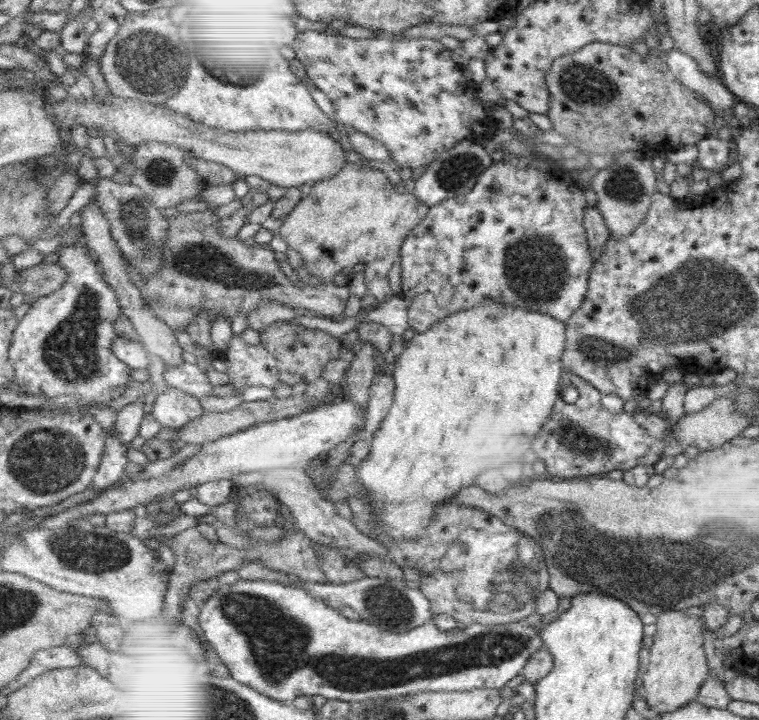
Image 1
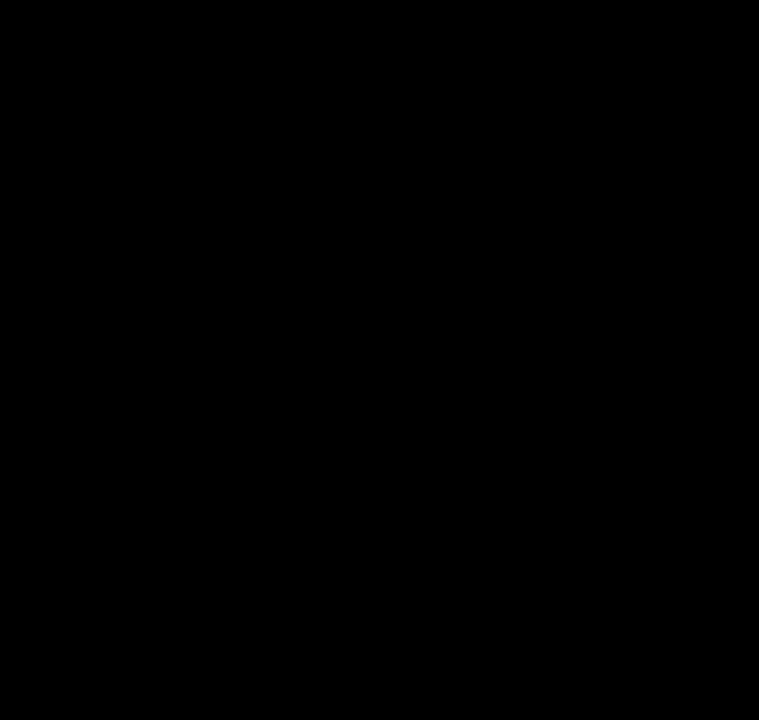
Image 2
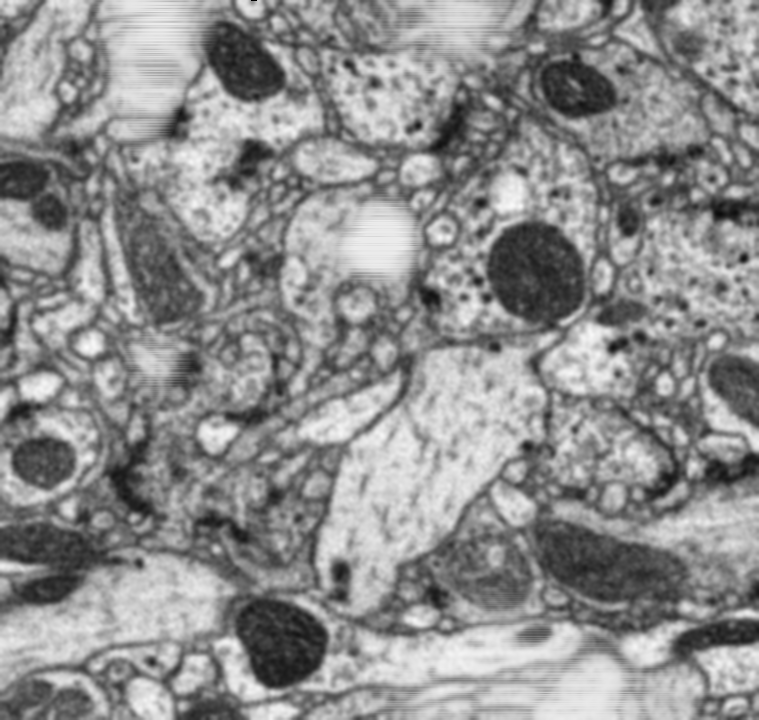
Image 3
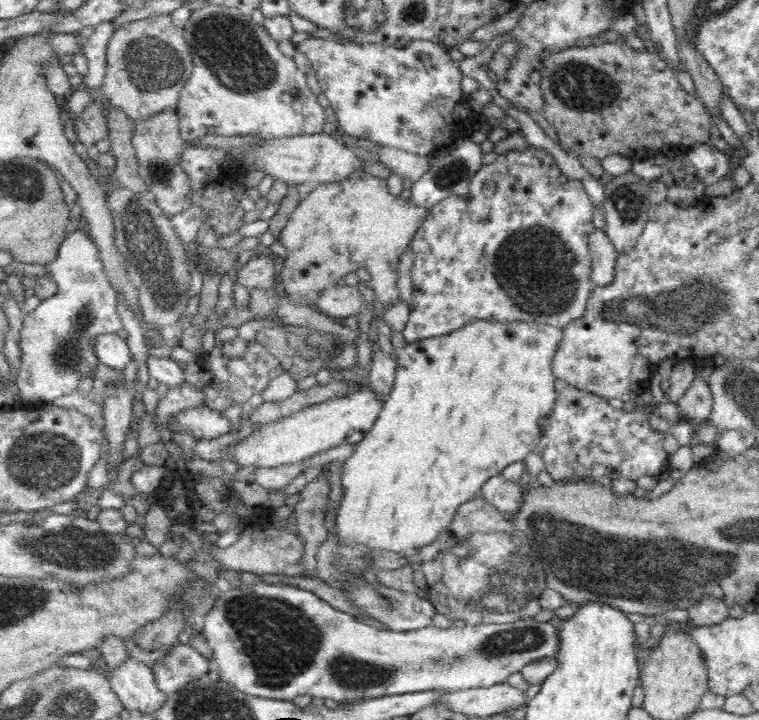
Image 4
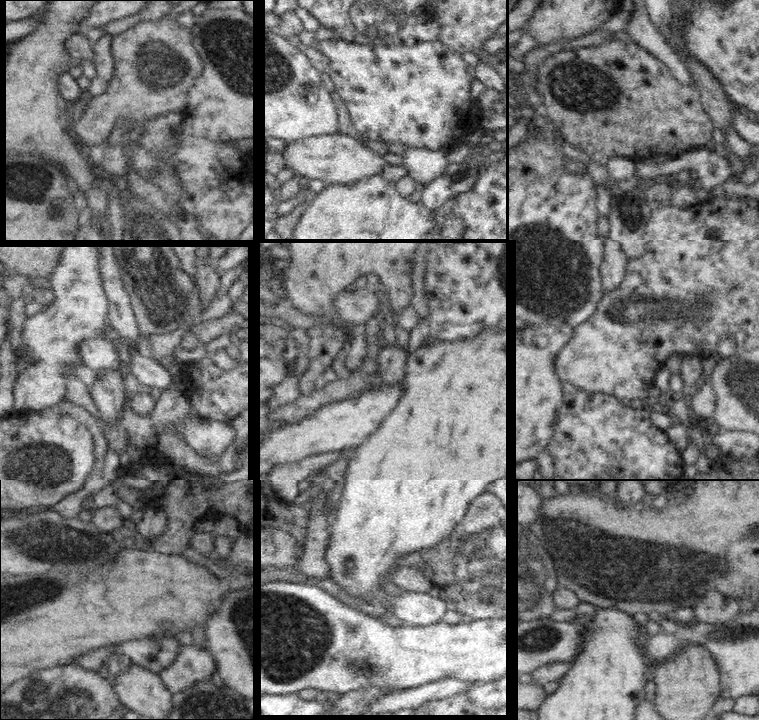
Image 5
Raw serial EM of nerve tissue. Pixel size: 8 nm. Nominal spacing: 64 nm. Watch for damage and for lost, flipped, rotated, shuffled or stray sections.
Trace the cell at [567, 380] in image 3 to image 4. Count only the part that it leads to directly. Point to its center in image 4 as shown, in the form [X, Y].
[723, 277]

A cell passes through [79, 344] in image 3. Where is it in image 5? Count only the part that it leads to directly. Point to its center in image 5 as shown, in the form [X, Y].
[99, 355]

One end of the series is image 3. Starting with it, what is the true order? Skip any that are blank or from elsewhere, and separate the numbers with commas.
3, 5, 4, 1

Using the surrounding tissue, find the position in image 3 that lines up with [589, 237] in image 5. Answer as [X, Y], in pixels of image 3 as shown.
[586, 238]

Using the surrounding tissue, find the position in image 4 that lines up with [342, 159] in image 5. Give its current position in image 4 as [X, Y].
[330, 161]

